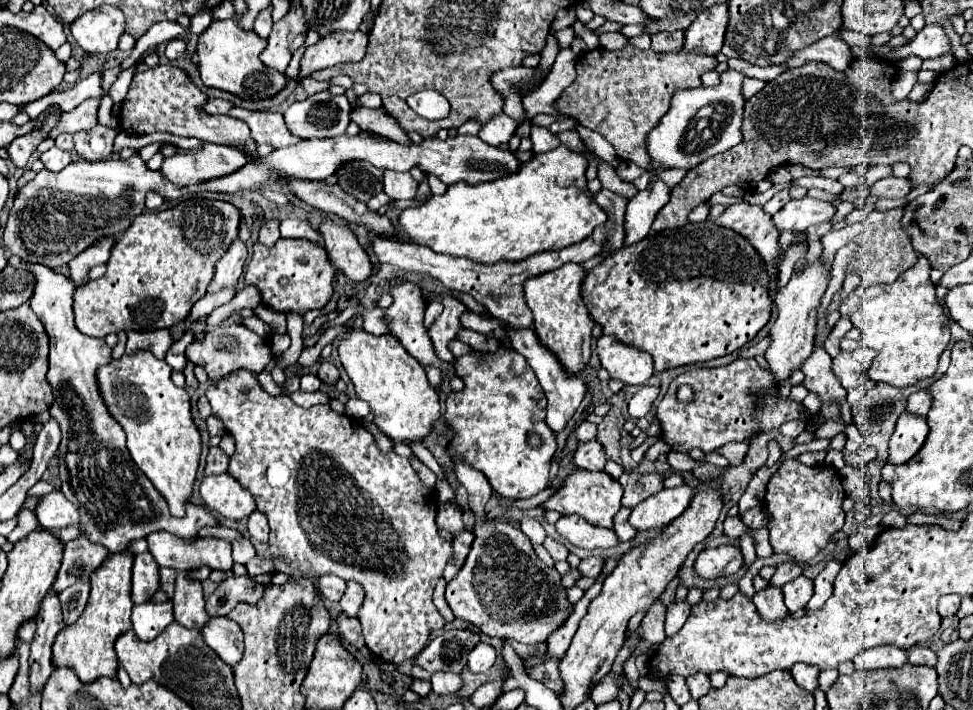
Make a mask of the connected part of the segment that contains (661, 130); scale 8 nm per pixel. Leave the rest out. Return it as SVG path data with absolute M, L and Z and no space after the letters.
M727 69L719 75L715 87L677 89L671 97L671 107L659 125L647 135L647 153L651 161L659 163L655 171L665 169L693 169L707 157L723 153L741 141L741 115L743 115L743 73Z

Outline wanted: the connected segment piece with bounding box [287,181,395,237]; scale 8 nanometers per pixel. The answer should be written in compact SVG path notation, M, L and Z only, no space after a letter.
M287 181L287 185L293 189L293 193L299 199L309 203L311 207L339 215L351 223L363 225L369 231L389 237L395 235L393 225L385 215L377 215L375 211L369 211L365 203L355 201L355 197L343 193L337 185L325 185L319 181Z

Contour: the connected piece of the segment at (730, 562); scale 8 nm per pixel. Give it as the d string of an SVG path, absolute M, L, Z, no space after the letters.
M723 545L717 549L705 549L699 553L695 561L695 573L701 579L719 579L735 575L743 565L743 557L739 547Z

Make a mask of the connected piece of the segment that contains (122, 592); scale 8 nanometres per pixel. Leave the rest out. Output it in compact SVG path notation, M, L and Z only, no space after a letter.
M121 551L111 555L93 575L91 575L91 595L89 595L89 603L85 607L85 611L81 613L79 621L75 621L73 625L67 625L55 639L53 643L53 663L55 667L65 667L69 665L69 669L73 669L77 673L77 677L87 683L87 681L97 681L99 677L109 677L109 679L117 679L117 655L115 655L115 641L119 635L123 635L125 631L131 629L131 609L133 609L133 601L131 601L131 567L133 567L133 553L129 551Z

